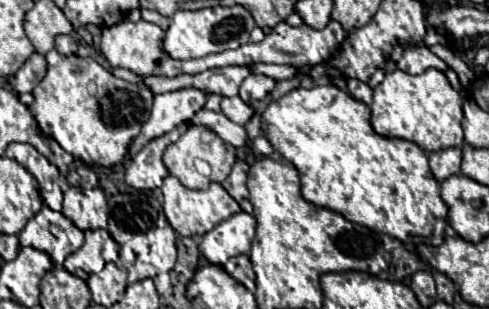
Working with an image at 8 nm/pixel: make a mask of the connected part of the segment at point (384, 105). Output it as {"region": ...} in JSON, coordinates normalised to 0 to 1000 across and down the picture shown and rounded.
{"region":[[[818,223],[789,236],[785,262],[765,288],[761,411],[773,437],[798,450],[830,450],[851,463],[871,495],[916,476],[945,476],[945,314],[916,269],[912,243],[892,223],[875,223],[863,243],[838,243]]]}

